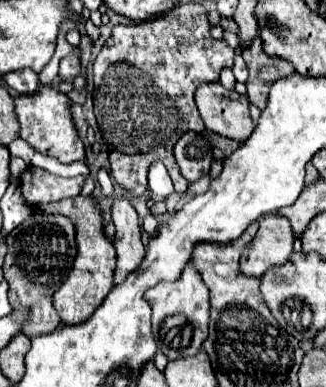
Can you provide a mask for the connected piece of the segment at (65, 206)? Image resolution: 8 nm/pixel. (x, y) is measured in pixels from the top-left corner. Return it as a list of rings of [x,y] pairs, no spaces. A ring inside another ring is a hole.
[[[79,195],[75,199],[39,204],[35,209],[45,214],[65,215],[73,221],[73,225],[77,229],[77,237],[75,237],[77,239],[77,257],[75,257],[73,269],[71,269],[67,281],[59,287],[59,291],[55,291],[53,301],[55,301],[55,309],[63,323],[67,323],[67,325],[83,323],[85,319],[89,319],[91,313],[95,313],[95,307],[99,307],[99,303],[103,303],[103,299],[107,297],[107,293],[113,287],[113,271],[115,271],[117,255],[115,255],[113,243],[105,235],[101,207],[93,195],[89,195],[89,197]]]

